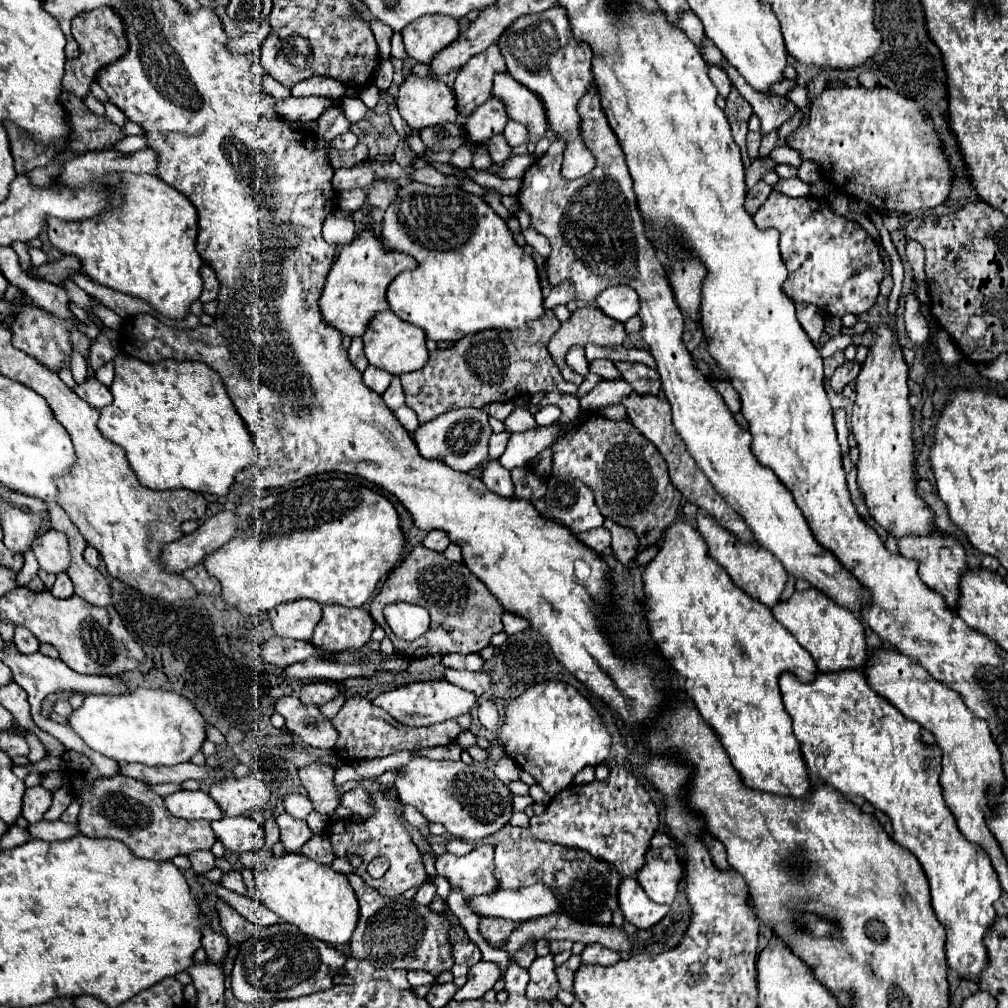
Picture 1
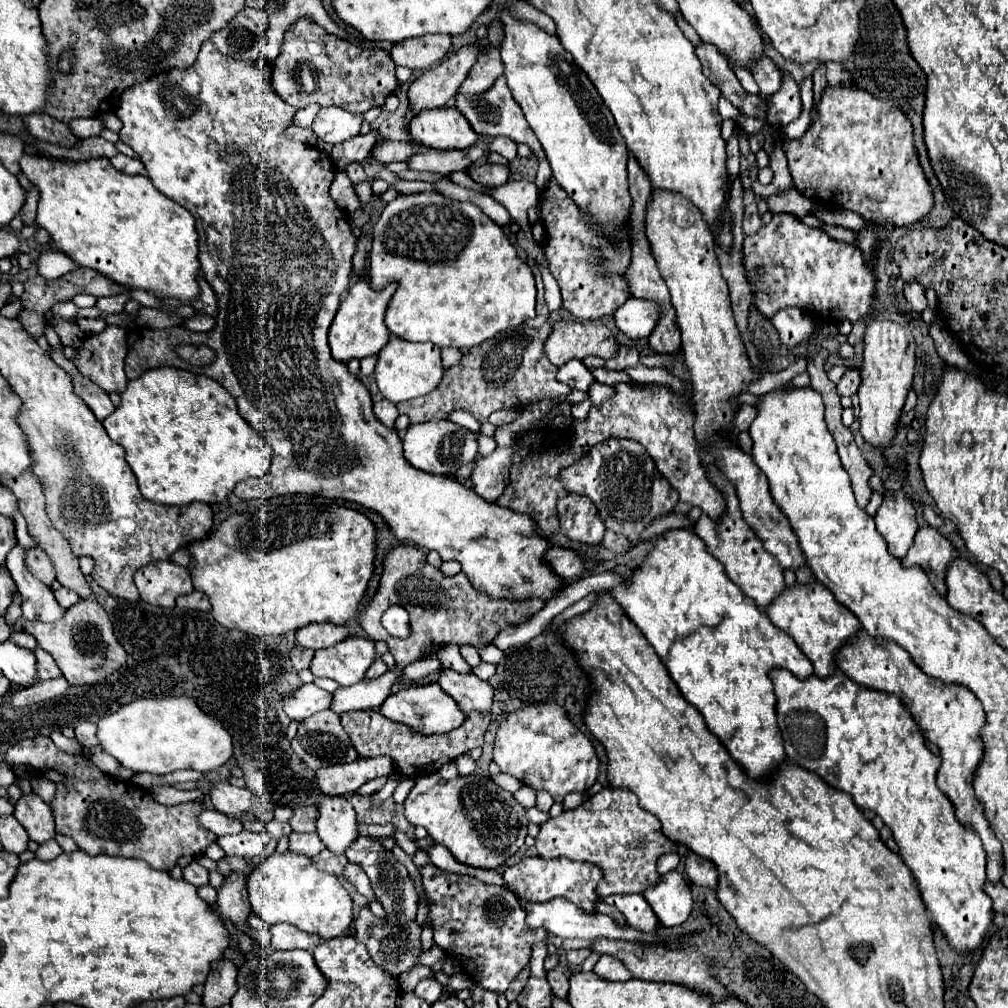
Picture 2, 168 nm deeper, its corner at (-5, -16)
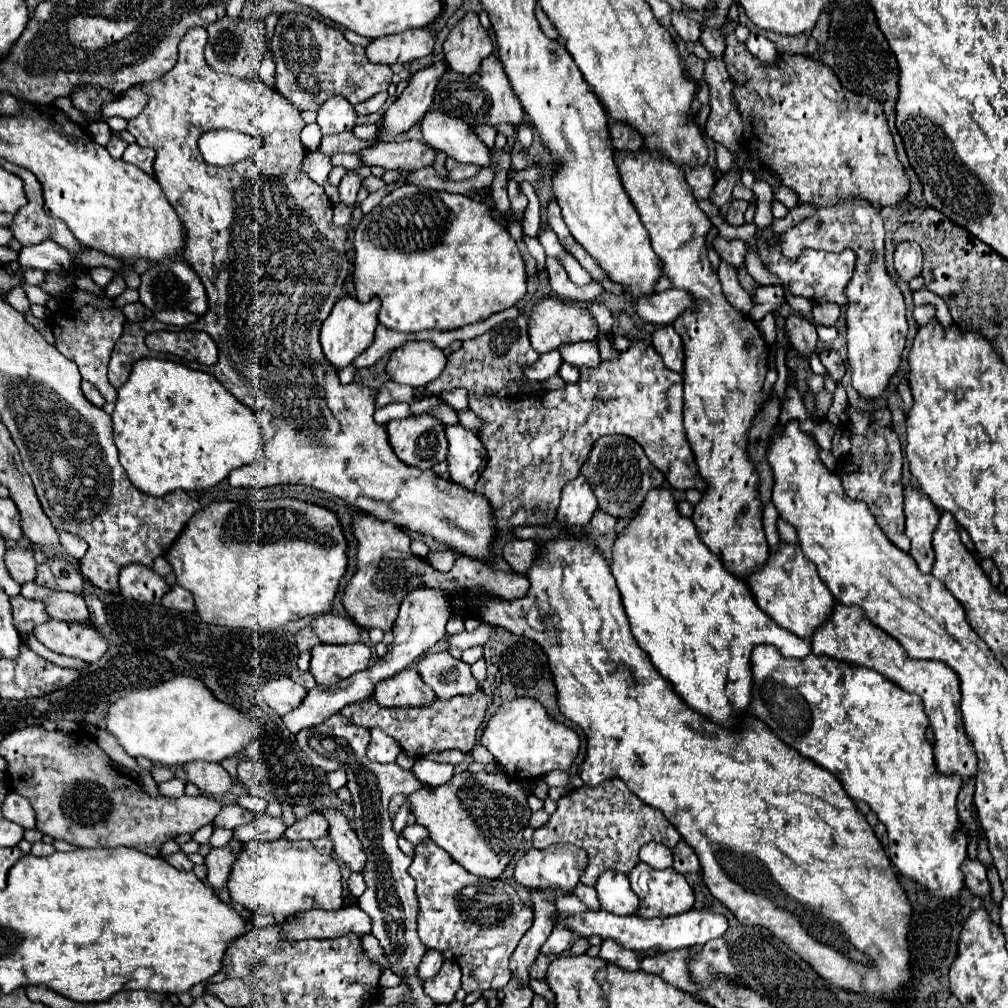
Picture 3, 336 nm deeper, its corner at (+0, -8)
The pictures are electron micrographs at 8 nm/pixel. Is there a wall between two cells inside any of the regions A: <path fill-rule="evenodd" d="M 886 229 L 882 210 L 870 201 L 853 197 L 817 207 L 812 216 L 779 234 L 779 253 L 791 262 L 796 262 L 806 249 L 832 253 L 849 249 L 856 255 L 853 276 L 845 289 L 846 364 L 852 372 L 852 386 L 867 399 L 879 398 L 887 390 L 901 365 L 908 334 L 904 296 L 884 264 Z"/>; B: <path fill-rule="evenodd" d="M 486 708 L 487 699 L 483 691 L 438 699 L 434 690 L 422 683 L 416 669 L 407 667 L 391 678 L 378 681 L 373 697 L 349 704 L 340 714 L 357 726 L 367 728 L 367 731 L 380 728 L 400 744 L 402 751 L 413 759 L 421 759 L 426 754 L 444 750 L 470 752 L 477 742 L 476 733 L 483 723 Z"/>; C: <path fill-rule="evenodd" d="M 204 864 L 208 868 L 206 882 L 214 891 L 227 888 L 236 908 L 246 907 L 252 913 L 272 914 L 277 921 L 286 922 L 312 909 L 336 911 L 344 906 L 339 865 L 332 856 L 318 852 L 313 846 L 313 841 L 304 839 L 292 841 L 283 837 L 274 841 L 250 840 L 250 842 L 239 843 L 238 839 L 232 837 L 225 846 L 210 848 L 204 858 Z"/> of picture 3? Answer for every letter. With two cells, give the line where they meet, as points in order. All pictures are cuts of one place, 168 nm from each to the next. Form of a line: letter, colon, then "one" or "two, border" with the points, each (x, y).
A: one
B: two, border (373, 696), (385, 707), (419, 706), (429, 703), (436, 696)
C: two, border (242, 843), (231, 864), (226, 880), (227, 887)

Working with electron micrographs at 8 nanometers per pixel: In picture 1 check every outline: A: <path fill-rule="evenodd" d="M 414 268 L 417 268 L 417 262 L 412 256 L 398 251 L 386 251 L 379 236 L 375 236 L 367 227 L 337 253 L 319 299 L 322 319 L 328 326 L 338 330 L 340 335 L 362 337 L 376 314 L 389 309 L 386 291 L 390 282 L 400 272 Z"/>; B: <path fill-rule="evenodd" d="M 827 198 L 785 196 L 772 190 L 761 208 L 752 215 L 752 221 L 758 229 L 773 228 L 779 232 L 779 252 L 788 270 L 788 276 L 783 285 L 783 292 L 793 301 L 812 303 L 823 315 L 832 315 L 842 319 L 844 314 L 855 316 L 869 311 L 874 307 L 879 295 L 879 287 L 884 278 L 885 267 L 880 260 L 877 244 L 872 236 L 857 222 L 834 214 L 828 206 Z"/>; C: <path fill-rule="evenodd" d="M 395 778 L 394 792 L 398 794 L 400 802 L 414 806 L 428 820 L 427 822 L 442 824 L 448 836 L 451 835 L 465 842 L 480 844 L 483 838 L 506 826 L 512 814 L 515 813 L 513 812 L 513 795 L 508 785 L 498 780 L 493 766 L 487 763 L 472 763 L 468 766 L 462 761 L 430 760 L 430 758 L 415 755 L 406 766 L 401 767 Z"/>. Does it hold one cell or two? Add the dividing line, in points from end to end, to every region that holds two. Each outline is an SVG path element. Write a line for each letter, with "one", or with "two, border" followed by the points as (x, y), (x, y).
A: one
B: one
C: one

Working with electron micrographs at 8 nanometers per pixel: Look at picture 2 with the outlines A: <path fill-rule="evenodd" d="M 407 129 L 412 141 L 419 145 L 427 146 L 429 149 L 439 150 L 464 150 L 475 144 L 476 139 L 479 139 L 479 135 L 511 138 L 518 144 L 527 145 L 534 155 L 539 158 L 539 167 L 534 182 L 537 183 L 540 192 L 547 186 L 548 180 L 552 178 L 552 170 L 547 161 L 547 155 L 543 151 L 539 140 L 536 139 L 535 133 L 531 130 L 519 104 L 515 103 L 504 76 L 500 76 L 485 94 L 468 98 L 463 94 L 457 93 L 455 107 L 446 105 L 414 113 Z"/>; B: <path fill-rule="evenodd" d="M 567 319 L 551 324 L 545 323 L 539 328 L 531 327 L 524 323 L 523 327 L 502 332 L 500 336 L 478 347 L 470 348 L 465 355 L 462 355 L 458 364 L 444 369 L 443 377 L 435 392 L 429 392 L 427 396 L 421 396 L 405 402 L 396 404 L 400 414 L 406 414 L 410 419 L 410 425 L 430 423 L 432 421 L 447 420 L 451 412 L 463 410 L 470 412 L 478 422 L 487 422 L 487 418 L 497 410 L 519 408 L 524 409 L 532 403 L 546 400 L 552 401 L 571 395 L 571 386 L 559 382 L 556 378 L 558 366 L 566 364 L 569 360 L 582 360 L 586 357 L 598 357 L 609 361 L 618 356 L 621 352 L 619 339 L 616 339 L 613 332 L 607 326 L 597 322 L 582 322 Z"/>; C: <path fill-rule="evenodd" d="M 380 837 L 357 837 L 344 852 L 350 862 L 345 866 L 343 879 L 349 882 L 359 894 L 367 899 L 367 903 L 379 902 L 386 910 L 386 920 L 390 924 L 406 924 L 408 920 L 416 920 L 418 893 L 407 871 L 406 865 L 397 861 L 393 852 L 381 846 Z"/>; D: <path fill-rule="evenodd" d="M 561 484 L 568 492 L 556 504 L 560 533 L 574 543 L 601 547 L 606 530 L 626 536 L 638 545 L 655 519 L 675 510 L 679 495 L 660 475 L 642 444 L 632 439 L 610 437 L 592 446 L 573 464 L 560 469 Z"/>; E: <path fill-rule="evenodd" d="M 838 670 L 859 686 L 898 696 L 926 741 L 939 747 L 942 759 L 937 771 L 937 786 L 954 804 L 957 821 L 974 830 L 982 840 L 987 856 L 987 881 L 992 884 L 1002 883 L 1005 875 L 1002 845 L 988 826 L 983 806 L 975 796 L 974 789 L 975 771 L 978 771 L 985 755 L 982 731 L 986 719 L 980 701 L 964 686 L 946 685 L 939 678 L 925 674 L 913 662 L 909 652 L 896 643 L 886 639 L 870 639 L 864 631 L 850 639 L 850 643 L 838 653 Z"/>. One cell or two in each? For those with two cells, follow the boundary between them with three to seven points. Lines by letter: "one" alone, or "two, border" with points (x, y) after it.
A: two, border (455, 107), (466, 121), (478, 135)
B: two, border (553, 325), (550, 334), (545, 340), (544, 352), (546, 357), (557, 367)
C: two, border (350, 862), (359, 863), (365, 870), (378, 900)
D: two, border (568, 493), (584, 494), (595, 506), (598, 516), (606, 529)
E: one

